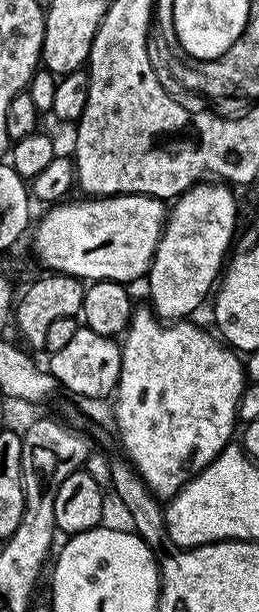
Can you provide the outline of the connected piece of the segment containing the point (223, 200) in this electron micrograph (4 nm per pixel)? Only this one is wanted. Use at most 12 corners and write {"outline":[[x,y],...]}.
{"outline":[[225,183],[172,202],[147,274],[151,308],[192,318],[238,232]]}

